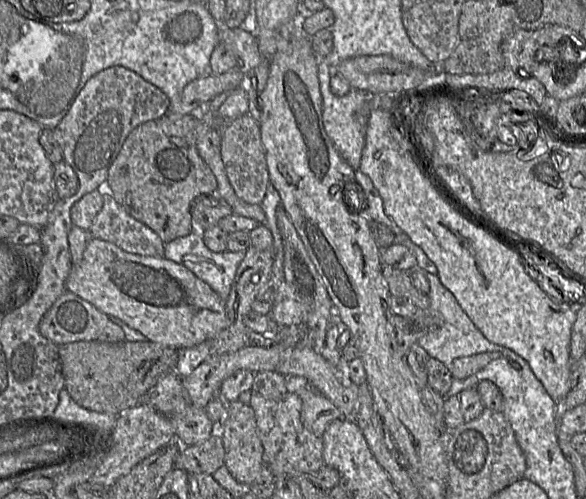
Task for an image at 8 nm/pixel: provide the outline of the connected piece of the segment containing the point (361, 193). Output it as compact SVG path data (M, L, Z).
M354 170L355 183L350 187L350 208L361 216L367 217L385 226L396 227L385 213L383 201L368 176Z

